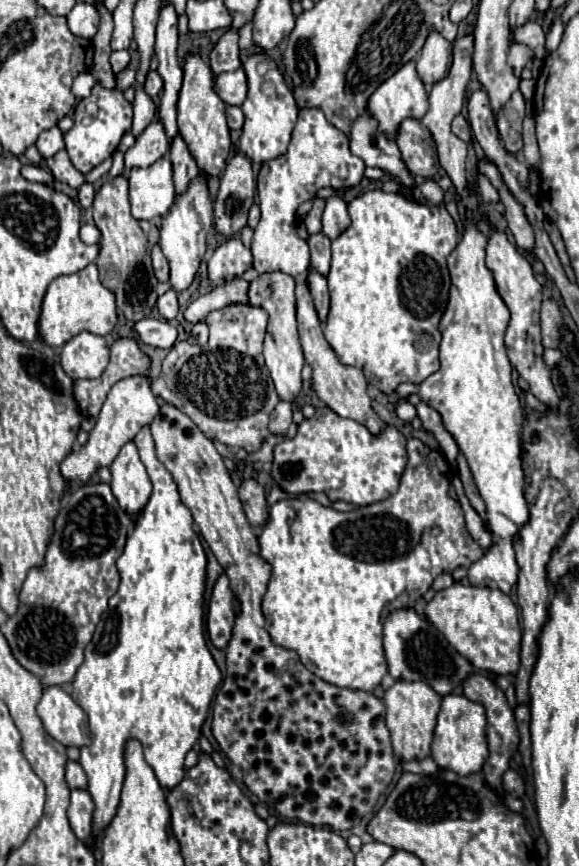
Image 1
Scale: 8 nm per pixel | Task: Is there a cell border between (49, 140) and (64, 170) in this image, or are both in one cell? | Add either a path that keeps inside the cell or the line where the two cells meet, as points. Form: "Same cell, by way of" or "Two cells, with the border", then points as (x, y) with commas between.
Two cells, with the border (44, 160), (54, 157), (54, 154), (57, 154), (60, 150), (65, 149)

